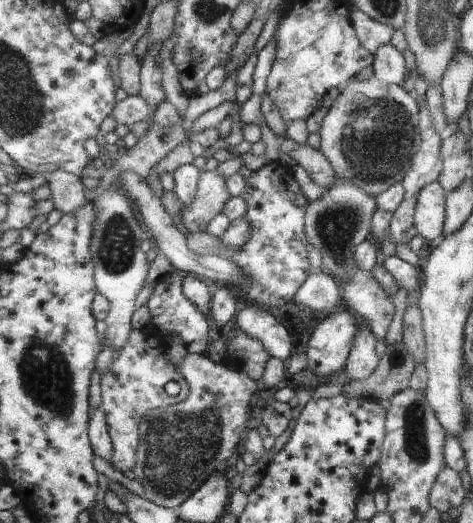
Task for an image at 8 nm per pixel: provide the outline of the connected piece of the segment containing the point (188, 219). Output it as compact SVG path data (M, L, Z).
M204 171L200 181L199 195L191 207L187 207L182 215L184 231L187 233L201 233L209 229L210 223L226 210L233 199L228 188L225 175Z

